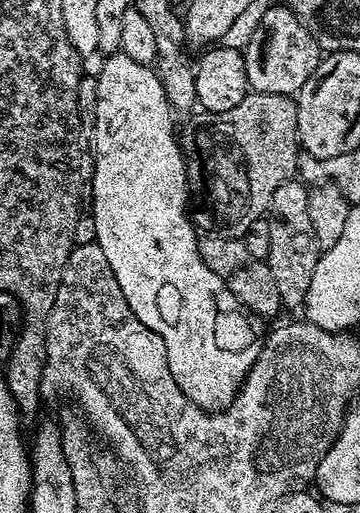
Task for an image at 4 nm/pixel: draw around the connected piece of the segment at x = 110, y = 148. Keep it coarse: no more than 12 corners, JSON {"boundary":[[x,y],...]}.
{"boundary":[[110,55],[93,231],[175,385],[224,411],[262,340],[197,251],[152,66]]}

